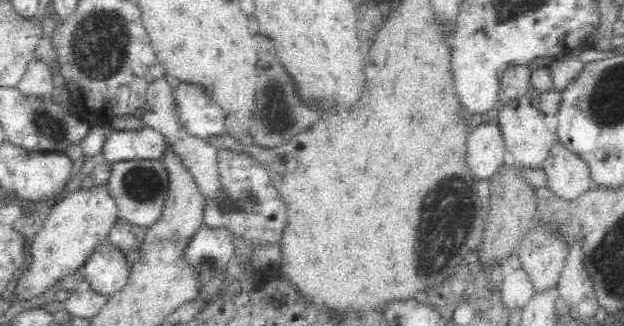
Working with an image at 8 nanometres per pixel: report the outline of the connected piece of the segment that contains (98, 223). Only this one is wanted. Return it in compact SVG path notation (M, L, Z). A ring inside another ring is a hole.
M109 182L92 188L81 187L64 194L62 200L53 205L45 226L30 244L30 267L19 283L21 298L33 298L43 293L57 278L81 267L91 250L107 240L120 219L115 197L110 192Z

